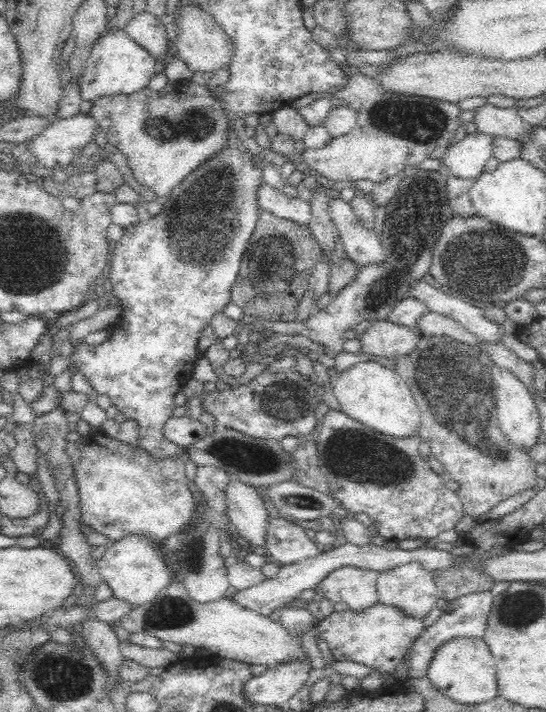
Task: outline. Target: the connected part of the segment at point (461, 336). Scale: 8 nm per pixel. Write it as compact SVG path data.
M434 311L424 313L418 321L418 332L426 337L450 337L468 346L478 347L480 341L458 321Z

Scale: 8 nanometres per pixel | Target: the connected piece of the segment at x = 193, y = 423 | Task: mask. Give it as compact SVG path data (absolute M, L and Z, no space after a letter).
M189 414L169 418L163 426L164 436L178 447L190 448L196 440L206 436L206 425Z

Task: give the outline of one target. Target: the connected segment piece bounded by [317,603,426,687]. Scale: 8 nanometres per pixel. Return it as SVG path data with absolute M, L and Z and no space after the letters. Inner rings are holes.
M379 603L363 611L334 610L319 621L317 634L322 646L329 647L336 661L347 659L369 666L384 676L386 687L394 683L396 666L404 661L407 650L426 630L423 619L412 618L395 606Z

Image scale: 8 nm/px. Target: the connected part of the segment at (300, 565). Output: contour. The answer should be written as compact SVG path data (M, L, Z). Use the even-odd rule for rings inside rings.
M352 543L338 544L329 551L318 553L312 558L307 558L291 565L281 565L279 571L270 580L254 586L248 590L240 590L234 593L234 603L255 610L267 617L274 613L274 610L280 610L288 606L304 590L316 589L333 571L343 566L360 567L362 570L372 570L381 573L385 570L392 570L410 562L418 562L426 570L432 572L438 569L447 569L453 567L456 563L461 563L461 556L452 555L448 551L439 550L433 547L418 547L413 550L388 549L383 546L369 544L368 546L356 546Z

